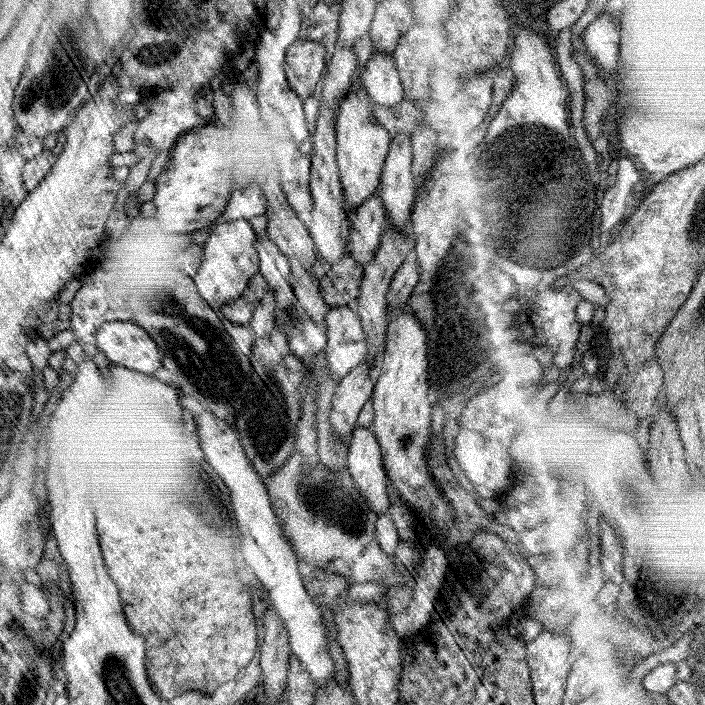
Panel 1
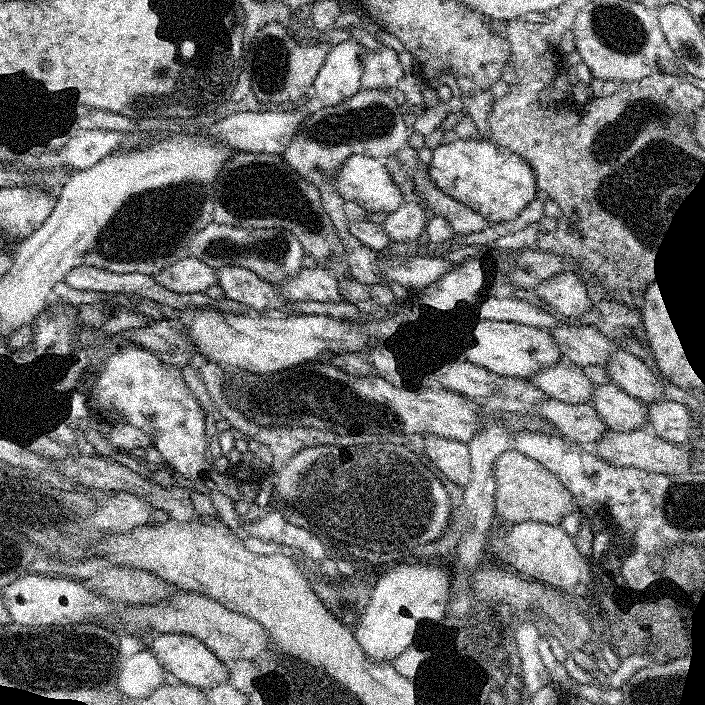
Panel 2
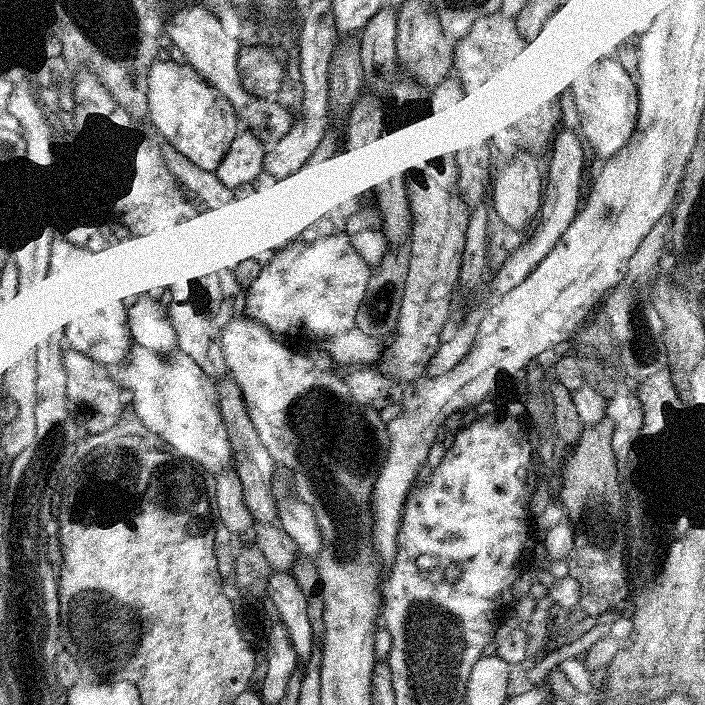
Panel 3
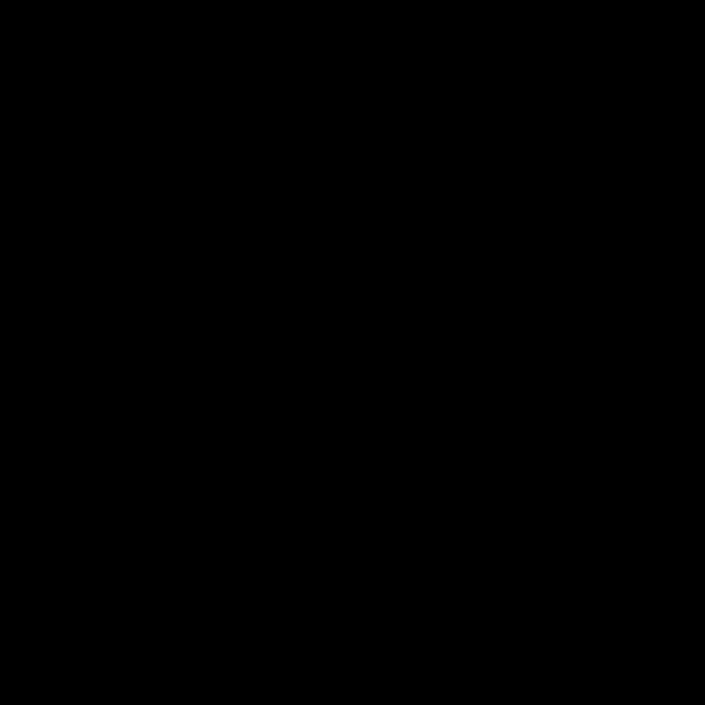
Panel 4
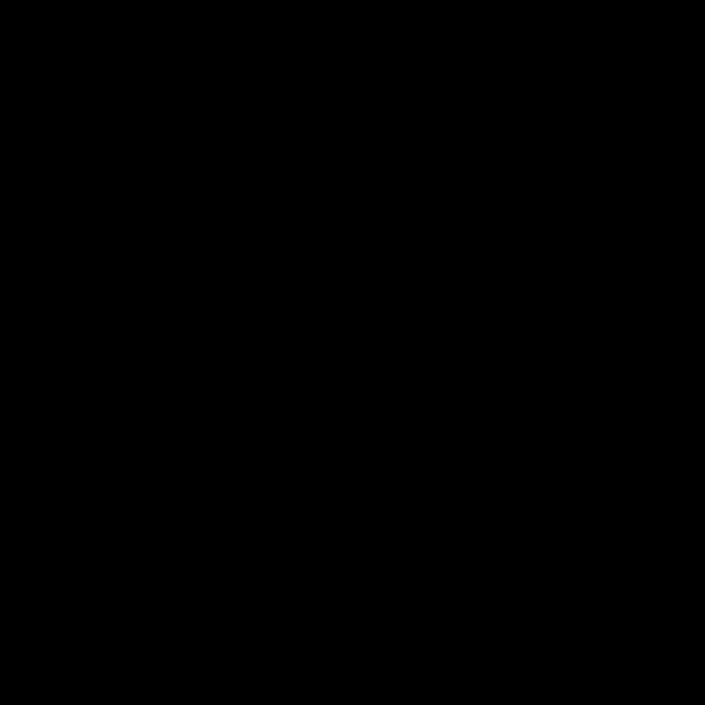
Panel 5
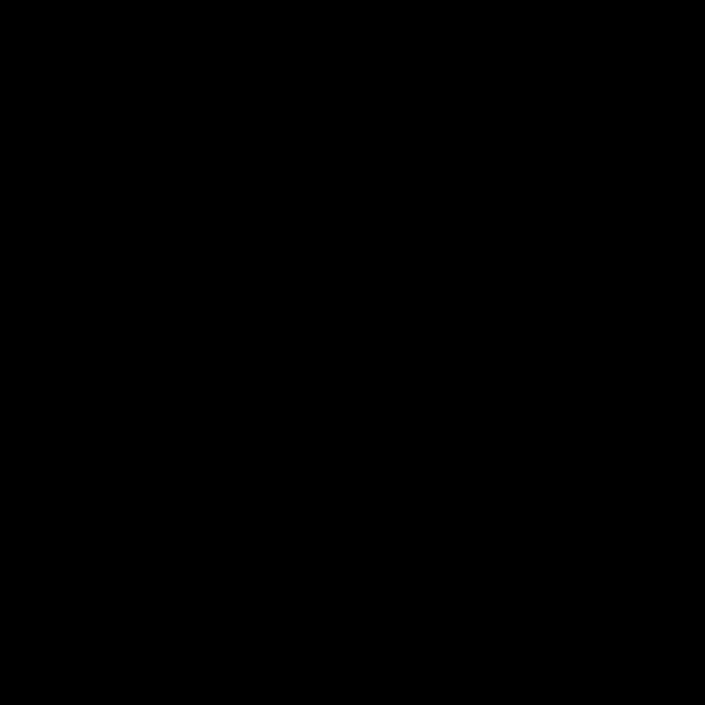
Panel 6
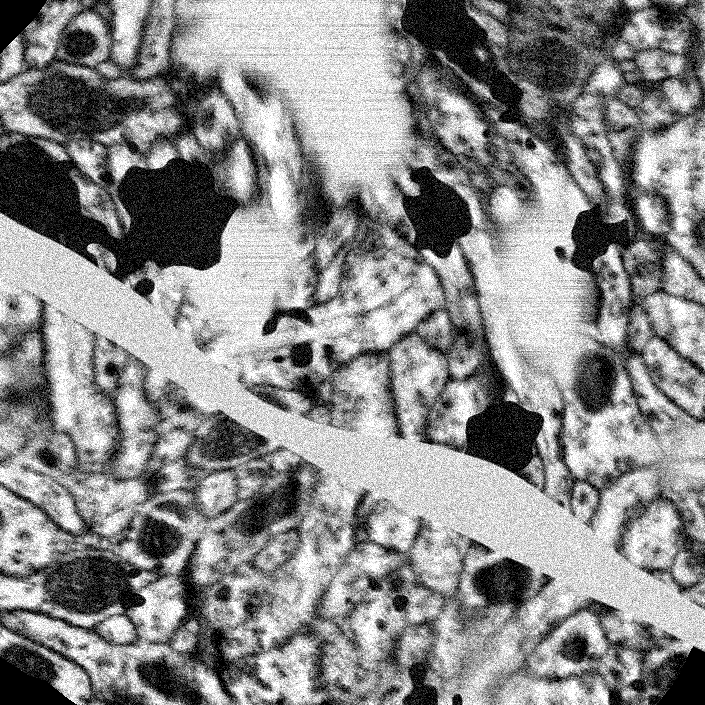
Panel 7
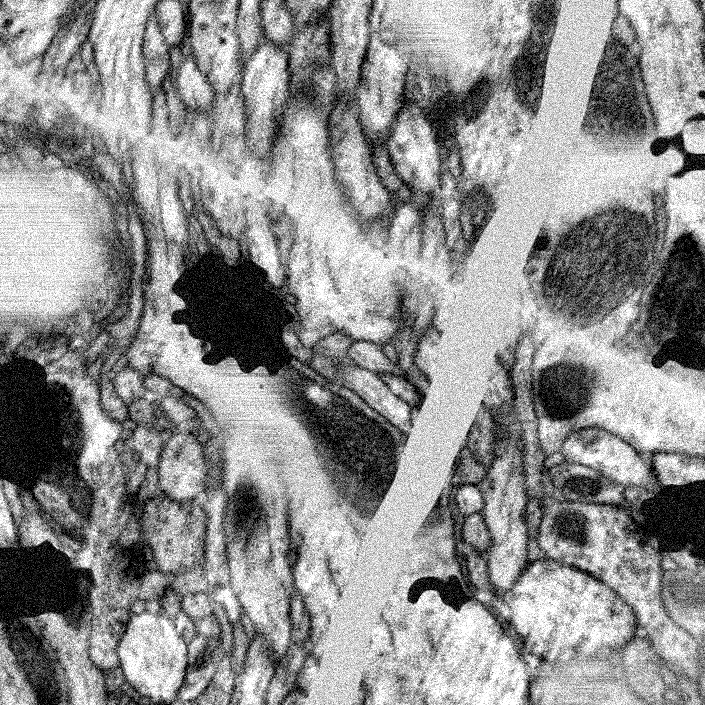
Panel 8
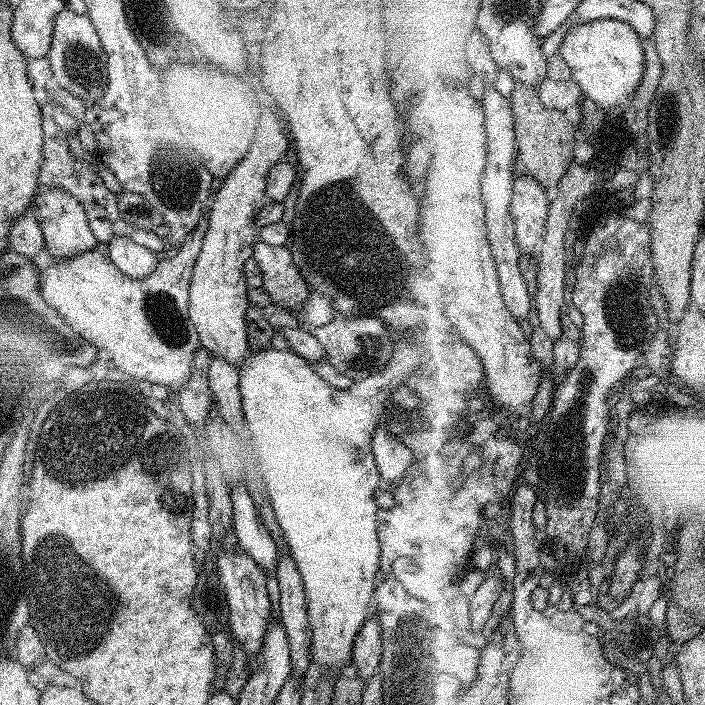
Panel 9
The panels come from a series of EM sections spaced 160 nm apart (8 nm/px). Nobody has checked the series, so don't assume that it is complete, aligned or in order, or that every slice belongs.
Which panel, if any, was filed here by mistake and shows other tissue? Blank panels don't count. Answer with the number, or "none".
7

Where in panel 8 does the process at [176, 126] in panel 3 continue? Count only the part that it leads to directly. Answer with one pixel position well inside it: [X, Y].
[567, 616]

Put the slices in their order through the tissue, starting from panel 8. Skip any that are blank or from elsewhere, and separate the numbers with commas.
8, 9, 3, 2, 1

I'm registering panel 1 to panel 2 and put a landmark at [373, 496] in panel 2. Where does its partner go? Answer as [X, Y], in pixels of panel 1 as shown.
[533, 180]

